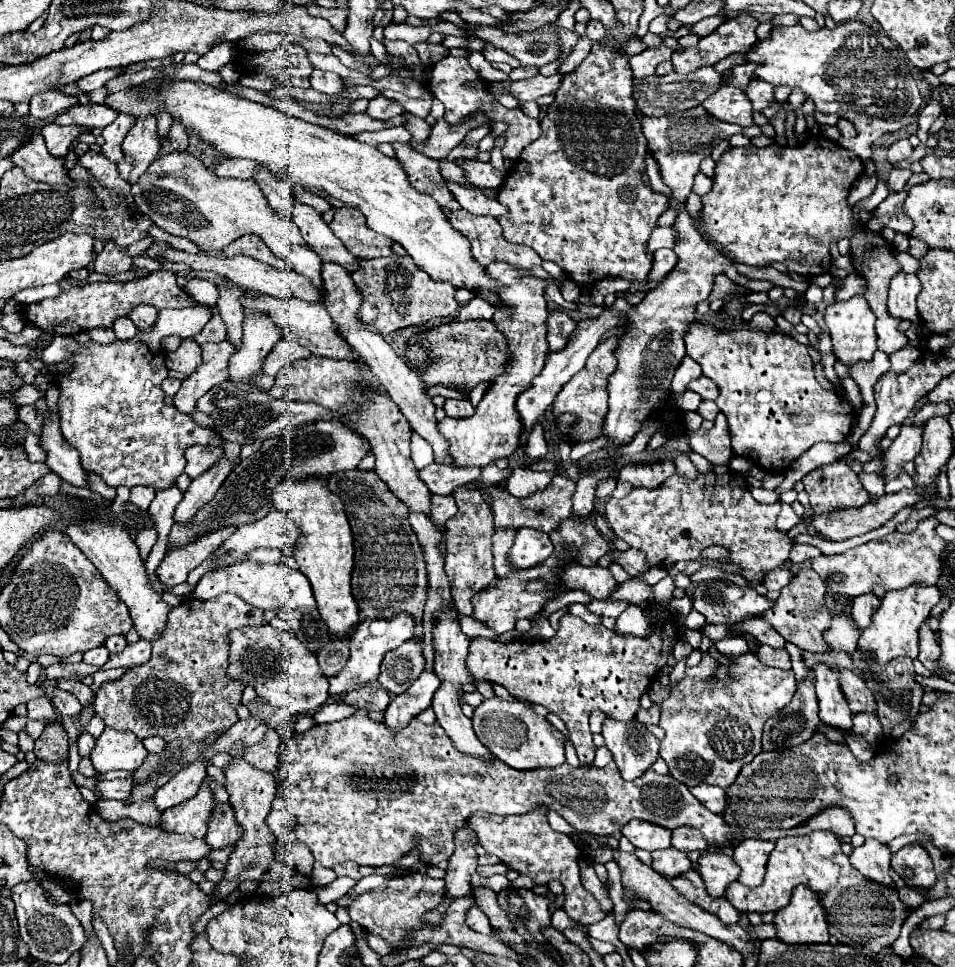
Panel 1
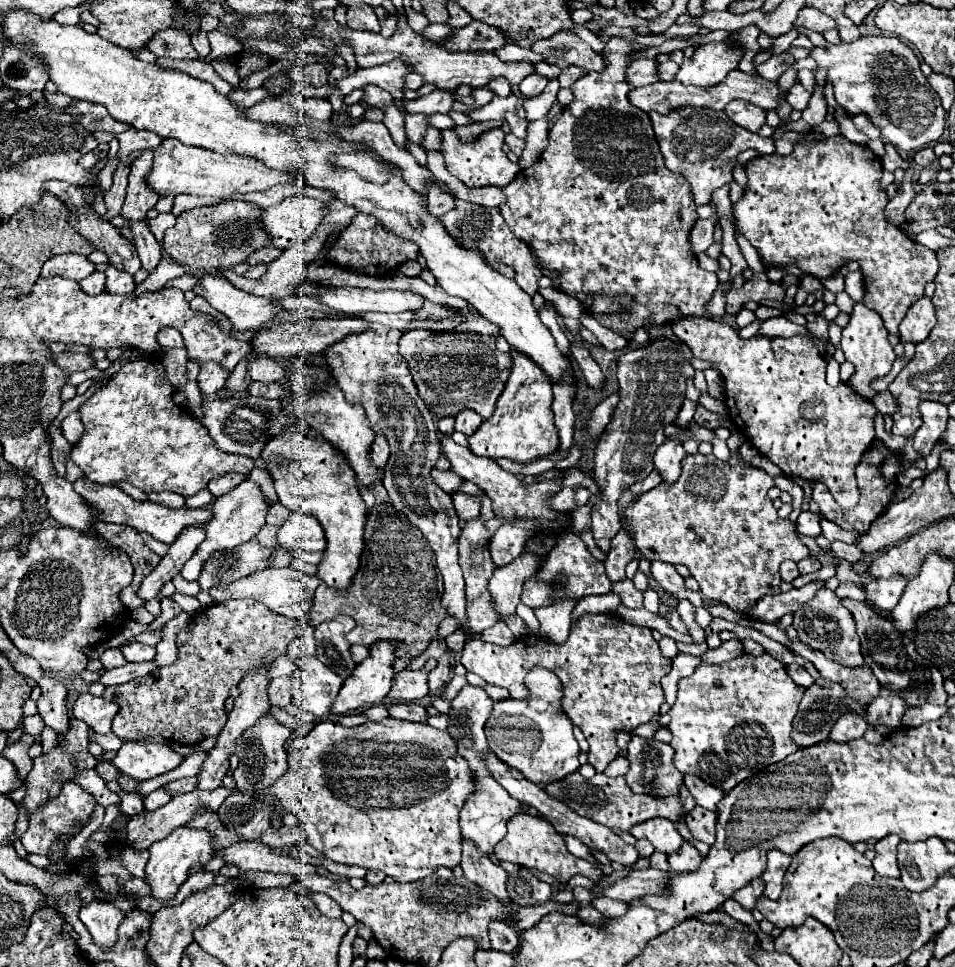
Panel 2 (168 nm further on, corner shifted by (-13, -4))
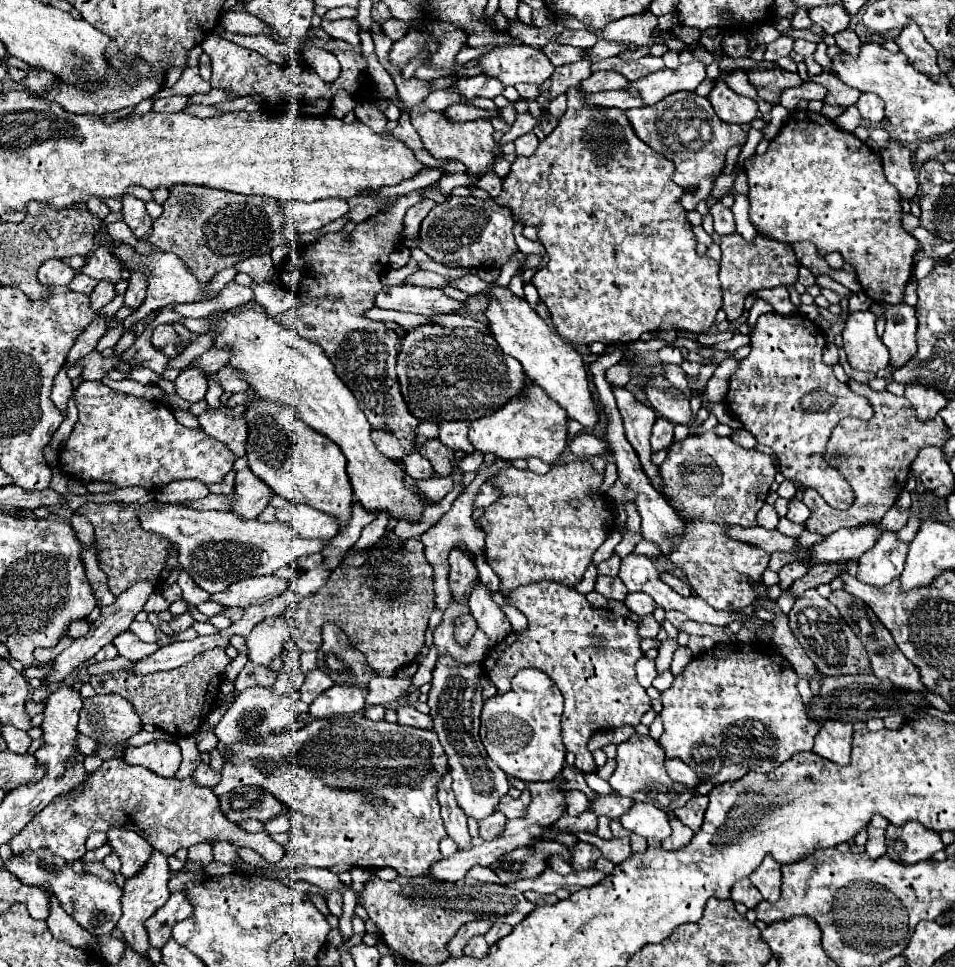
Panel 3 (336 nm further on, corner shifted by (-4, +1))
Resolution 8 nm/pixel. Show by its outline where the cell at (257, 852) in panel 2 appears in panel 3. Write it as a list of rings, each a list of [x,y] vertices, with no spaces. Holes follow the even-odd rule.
[[[298,867],[293,871],[291,880],[304,880],[311,884],[327,889],[327,891],[337,891],[341,889],[341,879],[337,875],[333,875],[328,869],[313,868],[313,867]]]

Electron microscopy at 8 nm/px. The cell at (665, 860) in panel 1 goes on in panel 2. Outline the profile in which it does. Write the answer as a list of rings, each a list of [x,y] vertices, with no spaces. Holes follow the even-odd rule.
[[[684,842],[678,852],[674,852],[674,854],[668,856],[670,870],[676,872],[676,874],[696,872],[698,866],[700,866],[700,862],[702,862],[702,856],[700,856],[700,852],[690,842]]]

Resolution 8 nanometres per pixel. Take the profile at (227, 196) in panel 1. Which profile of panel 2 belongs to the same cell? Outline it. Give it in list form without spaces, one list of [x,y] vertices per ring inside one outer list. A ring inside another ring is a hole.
[[[290,196],[280,204],[264,208],[260,214],[260,224],[266,230],[270,244],[274,248],[286,250],[296,246],[296,242],[308,242],[322,220],[322,202]]]

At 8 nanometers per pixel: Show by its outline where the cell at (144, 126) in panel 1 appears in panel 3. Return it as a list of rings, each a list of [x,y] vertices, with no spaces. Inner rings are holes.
[[[125,197],[123,199],[123,221],[129,225],[133,235],[137,239],[145,237],[153,225],[151,215],[145,209],[145,203],[135,197]]]

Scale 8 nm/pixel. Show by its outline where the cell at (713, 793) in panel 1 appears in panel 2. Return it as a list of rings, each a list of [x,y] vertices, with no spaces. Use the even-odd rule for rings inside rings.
[[[684,776],[684,784],[690,790],[690,794],[694,796],[698,806],[718,812],[718,802],[724,798],[724,792],[720,788],[714,788],[710,784],[706,784],[704,780],[698,780],[698,776]]]

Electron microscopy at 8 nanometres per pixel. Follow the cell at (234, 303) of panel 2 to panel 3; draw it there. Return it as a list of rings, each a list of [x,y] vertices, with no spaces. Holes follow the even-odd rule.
[[[113,243],[113,255],[121,261],[121,267],[125,267],[129,273],[141,271],[147,277],[147,295],[145,295],[145,301],[141,303],[141,307],[131,317],[123,319],[125,327],[135,325],[137,321],[145,319],[149,313],[159,311],[159,309],[163,309],[163,307],[167,307],[171,303],[189,303],[189,301],[201,301],[201,299],[205,299],[203,289],[207,285],[205,283],[197,283],[197,279],[193,279],[193,273],[187,271],[185,263],[181,263],[181,259],[177,259],[177,255],[173,255],[173,253],[155,251],[151,255],[141,255],[141,253],[137,253],[127,243]]]

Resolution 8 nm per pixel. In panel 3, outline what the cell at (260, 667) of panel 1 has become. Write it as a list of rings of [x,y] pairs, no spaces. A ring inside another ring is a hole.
[[[315,669],[315,671],[307,673],[305,683],[301,685],[301,699],[305,703],[313,703],[315,697],[319,697],[323,691],[327,691],[331,687],[333,687],[331,677],[327,673],[323,673],[321,669]]]

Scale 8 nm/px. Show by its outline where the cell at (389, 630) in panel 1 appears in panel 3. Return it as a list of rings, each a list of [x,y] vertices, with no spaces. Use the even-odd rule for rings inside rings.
[[[335,685],[309,705],[309,715],[315,719],[323,719],[333,715],[361,713],[363,709],[365,709],[365,687]]]

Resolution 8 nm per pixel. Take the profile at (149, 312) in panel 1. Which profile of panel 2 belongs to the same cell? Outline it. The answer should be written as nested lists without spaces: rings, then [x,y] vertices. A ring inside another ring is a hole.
[[[172,326],[162,328],[162,330],[156,334],[156,340],[158,340],[158,344],[160,344],[162,348],[174,348],[174,346],[182,348],[182,346],[184,346],[184,340],[182,340],[180,332],[174,330]]]

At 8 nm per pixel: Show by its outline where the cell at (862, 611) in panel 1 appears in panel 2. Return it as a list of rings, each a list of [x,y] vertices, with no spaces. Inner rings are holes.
[[[872,580],[866,584],[868,602],[882,612],[882,618],[886,618],[886,614],[898,604],[904,588],[906,580]]]

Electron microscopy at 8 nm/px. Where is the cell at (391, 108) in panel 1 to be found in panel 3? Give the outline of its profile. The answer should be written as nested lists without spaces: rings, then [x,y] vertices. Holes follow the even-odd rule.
[[[477,75],[477,77],[459,79],[451,89],[465,95],[467,99],[473,99],[473,97],[489,97],[489,99],[493,99],[493,97],[503,93],[505,85],[499,79],[491,77],[491,75]]]

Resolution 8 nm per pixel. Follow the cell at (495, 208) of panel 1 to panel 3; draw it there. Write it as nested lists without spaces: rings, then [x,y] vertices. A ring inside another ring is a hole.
[[[485,173],[485,175],[477,181],[477,187],[483,189],[483,191],[487,191],[491,197],[497,197],[497,195],[501,193],[501,183],[503,183],[503,179],[497,177],[495,173]]]

